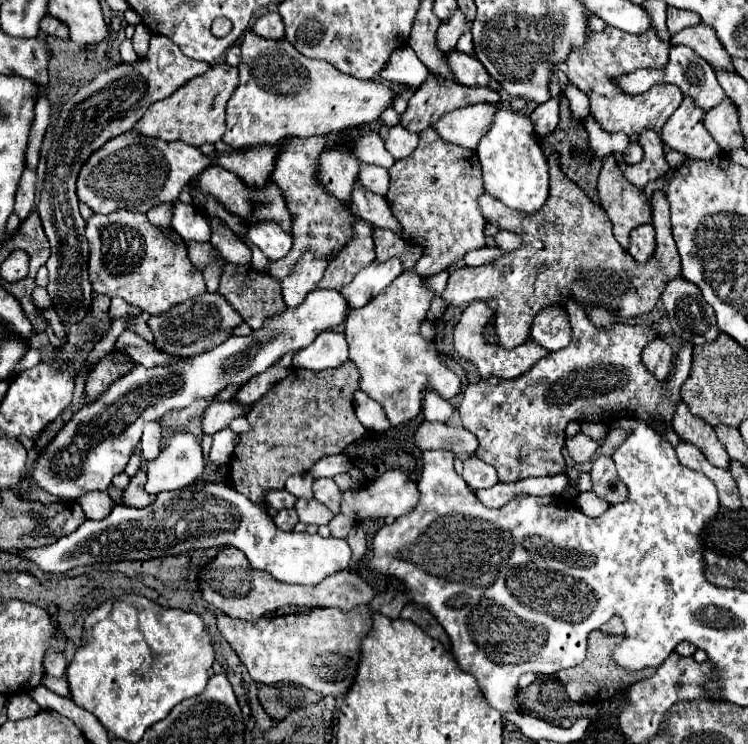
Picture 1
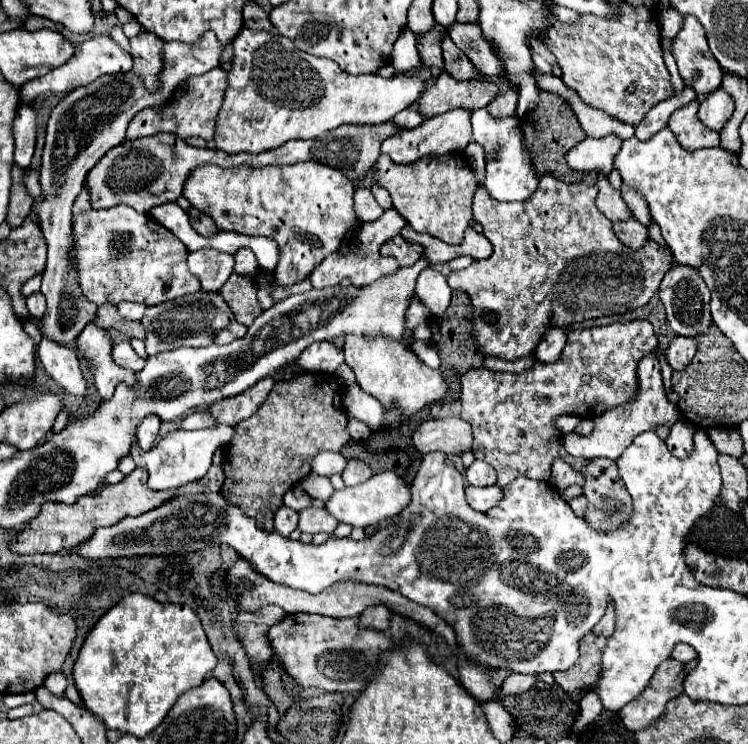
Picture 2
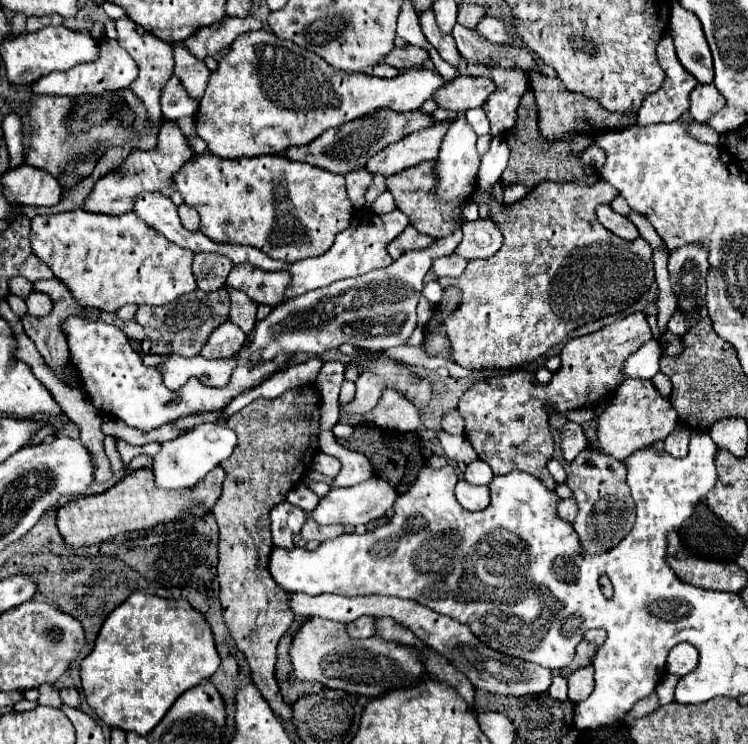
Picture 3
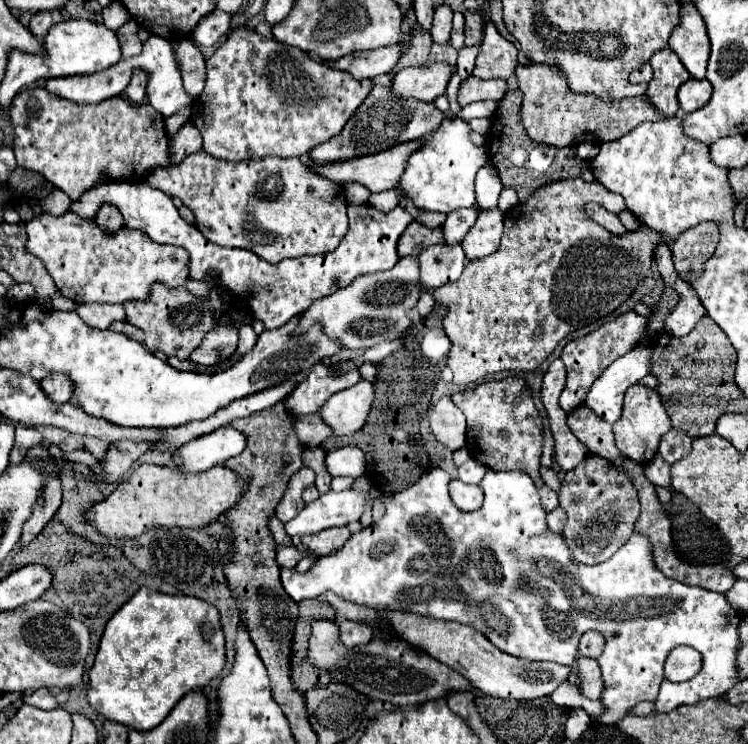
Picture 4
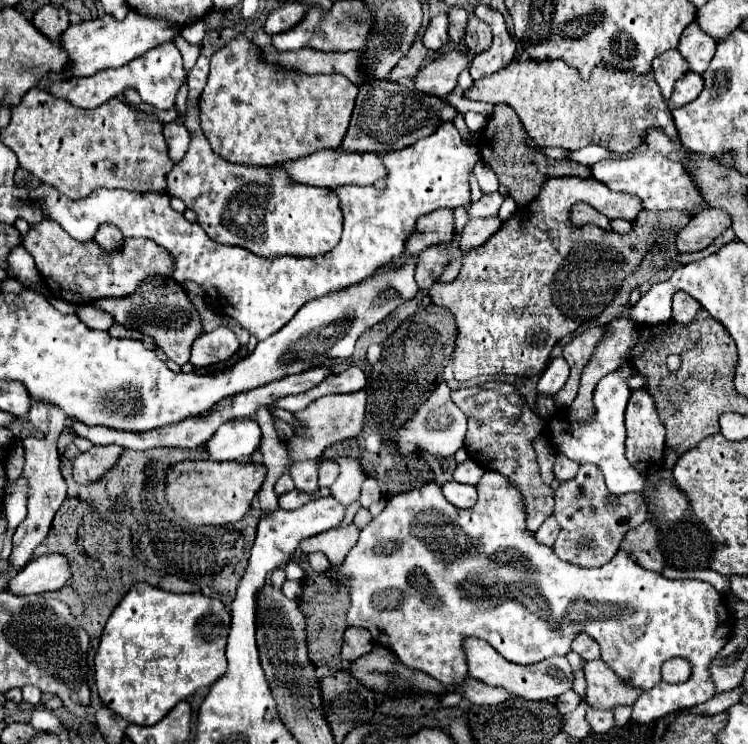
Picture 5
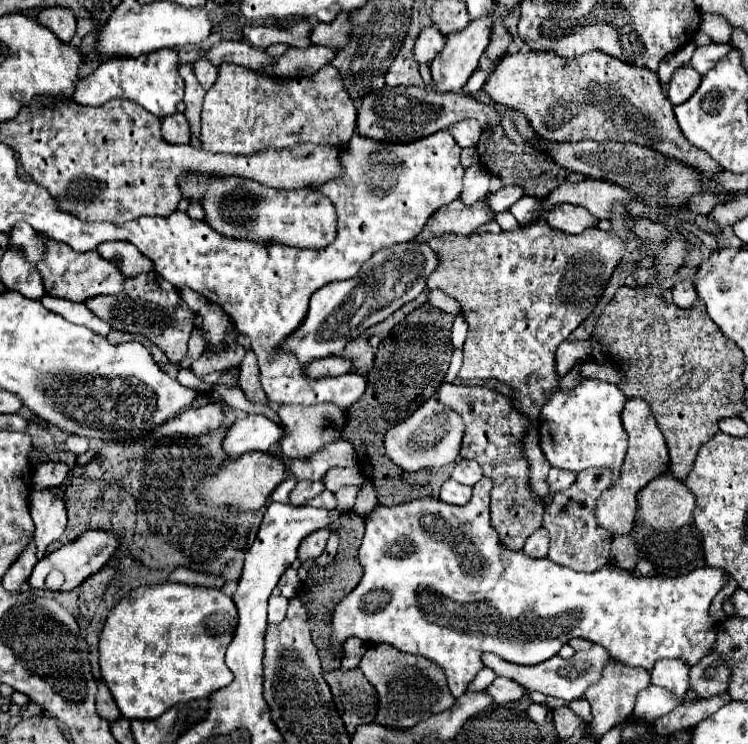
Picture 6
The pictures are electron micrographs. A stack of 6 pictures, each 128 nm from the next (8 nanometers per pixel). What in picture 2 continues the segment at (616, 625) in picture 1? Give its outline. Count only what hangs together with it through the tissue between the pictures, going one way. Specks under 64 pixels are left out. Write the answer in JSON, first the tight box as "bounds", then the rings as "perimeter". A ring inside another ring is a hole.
{"bounds":[592,603,616,636],"perimeter":[[[610,603],[607,606],[604,618],[598,622],[596,628],[592,628],[592,632],[594,634],[602,634],[602,636],[612,636],[614,628],[616,628],[616,614],[613,604]]]}

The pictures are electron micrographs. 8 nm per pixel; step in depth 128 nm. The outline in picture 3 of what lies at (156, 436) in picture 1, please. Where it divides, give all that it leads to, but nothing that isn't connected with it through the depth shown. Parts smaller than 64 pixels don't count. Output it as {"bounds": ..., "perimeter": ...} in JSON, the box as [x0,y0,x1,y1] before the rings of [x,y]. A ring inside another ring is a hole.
{"bounds":[62,316,290,432],"perimeter":[[[76,316],[66,318],[66,322],[62,324],[62,330],[68,338],[70,362],[78,370],[82,388],[86,390],[92,404],[100,412],[104,412],[104,414],[110,412],[112,416],[120,418],[128,426],[138,428],[142,432],[150,432],[166,422],[174,422],[182,416],[196,414],[196,412],[222,410],[230,404],[232,398],[236,398],[240,392],[244,392],[248,388],[254,388],[262,378],[268,378],[272,372],[282,368],[290,358],[286,354],[278,354],[272,362],[266,362],[254,370],[250,370],[248,366],[240,366],[234,370],[230,384],[224,388],[216,388],[216,390],[190,378],[190,382],[184,388],[180,388],[180,392],[176,392],[178,404],[166,406],[166,402],[172,398],[172,392],[168,388],[164,388],[158,368],[146,366],[142,362],[142,356],[130,348],[128,336],[122,330],[118,330],[112,324],[100,322],[100,320],[90,322],[90,320],[76,318]]]}

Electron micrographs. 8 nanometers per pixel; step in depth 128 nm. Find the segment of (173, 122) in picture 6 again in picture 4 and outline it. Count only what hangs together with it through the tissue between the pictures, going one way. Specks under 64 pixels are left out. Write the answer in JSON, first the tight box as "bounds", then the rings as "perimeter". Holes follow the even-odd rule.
{"bounds":[170,122,202,164],"perimeter":[[[186,122],[180,128],[180,132],[176,134],[176,138],[172,140],[172,150],[170,152],[174,152],[174,160],[178,164],[186,156],[190,156],[190,154],[194,154],[198,150],[202,150],[202,136],[190,122]]]}

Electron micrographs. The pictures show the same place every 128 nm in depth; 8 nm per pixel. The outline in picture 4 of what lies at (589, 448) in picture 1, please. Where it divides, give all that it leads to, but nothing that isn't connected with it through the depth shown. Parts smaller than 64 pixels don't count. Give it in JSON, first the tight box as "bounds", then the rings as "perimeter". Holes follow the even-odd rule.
{"bounds":[612,384,672,464],"perimeter":[[[634,384],[632,388],[628,388],[626,396],[624,396],[624,406],[622,406],[622,416],[620,420],[612,426],[614,428],[614,440],[616,440],[616,448],[630,460],[638,462],[638,464],[648,464],[652,460],[652,456],[658,452],[658,444],[660,438],[672,430],[672,422],[670,416],[666,414],[662,400],[658,398],[658,392],[640,384]]]}

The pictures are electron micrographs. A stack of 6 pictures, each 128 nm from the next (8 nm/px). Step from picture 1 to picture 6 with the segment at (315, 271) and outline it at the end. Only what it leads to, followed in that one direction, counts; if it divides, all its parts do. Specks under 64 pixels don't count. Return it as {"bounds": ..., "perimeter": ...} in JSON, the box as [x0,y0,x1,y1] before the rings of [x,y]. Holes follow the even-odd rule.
{"bounds":[180,64,336,250],"perimeter":[[[180,64],[180,74],[186,82],[186,94],[184,94],[184,116],[190,124],[190,132],[192,132],[192,140],[190,144],[194,148],[200,148],[200,112],[202,112],[202,100],[206,90],[200,86],[200,82],[196,80],[194,72],[192,72],[192,64]],[[192,172],[180,176],[180,190],[182,198],[190,204],[202,204],[206,212],[204,222],[212,230],[234,240],[252,240],[258,244],[276,242],[320,250],[336,238],[336,208],[316,190],[276,190],[264,188],[254,180],[236,180],[236,176],[224,176],[220,180],[220,176],[192,176]]]}

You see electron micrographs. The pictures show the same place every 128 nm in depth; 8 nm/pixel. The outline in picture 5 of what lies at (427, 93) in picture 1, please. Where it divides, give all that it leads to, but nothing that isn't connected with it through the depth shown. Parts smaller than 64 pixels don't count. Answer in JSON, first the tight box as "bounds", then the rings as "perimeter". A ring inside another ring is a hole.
{"bounds":[464,60,680,152],"perimeter":[[[528,60],[512,62],[508,68],[480,78],[464,96],[470,100],[512,106],[528,136],[542,148],[560,146],[578,150],[598,144],[612,152],[628,152],[640,144],[642,132],[650,126],[662,128],[680,148],[672,112],[652,74],[634,76],[632,72],[596,68],[596,74],[592,74],[590,80],[582,80],[578,72],[562,60]]]}

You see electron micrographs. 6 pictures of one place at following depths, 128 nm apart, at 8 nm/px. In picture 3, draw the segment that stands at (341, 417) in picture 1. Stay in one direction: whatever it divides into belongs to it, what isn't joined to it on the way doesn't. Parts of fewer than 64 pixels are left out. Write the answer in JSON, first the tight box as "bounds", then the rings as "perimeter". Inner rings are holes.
{"bounds":[214,386,320,726],"perimeter":[[[302,386],[286,390],[278,398],[258,398],[238,414],[226,420],[238,436],[238,444],[228,460],[222,460],[226,472],[220,502],[214,504],[214,518],[220,526],[220,602],[224,622],[244,652],[252,680],[262,692],[270,708],[290,726],[292,706],[280,696],[274,680],[276,646],[290,628],[294,614],[288,606],[286,592],[268,574],[268,556],[272,550],[270,510],[286,500],[286,494],[310,474],[310,464],[318,452],[320,434],[320,392],[316,386]]]}

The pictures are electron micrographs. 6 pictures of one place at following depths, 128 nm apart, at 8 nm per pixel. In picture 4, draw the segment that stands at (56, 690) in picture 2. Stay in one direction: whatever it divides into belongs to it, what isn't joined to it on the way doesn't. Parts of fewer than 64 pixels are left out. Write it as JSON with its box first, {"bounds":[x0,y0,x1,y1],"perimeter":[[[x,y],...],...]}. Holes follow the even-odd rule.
{"bounds":[22,688,58,710],"perimeter":[[[40,688],[40,690],[36,690],[34,694],[24,694],[22,696],[22,700],[26,702],[26,704],[30,704],[30,706],[36,706],[36,708],[42,708],[42,710],[52,710],[52,708],[58,708],[58,702],[56,702],[56,698],[50,694],[50,690],[48,688]]]}

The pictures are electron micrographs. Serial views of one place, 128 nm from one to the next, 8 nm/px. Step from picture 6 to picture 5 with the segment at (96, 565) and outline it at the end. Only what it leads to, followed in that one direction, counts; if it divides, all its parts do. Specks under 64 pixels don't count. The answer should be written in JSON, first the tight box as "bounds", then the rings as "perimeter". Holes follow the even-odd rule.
{"bounds":[8,556,70,596],"perimeter":[[[40,556],[30,560],[14,578],[8,582],[8,592],[14,596],[42,594],[48,590],[60,590],[70,578],[70,566],[64,556]]]}

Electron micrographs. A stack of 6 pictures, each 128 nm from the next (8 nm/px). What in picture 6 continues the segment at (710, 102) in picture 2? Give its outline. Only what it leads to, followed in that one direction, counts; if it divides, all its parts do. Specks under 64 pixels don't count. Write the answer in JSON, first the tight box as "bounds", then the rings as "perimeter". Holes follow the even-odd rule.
{"bounds":[668,66,702,106],"perimeter":[[[690,66],[678,68],[678,70],[674,72],[670,84],[668,84],[668,86],[670,86],[670,90],[668,90],[670,102],[672,102],[674,106],[686,102],[686,100],[696,92],[696,88],[700,86],[700,80],[702,80],[702,76],[700,76],[696,70],[692,70]]]}

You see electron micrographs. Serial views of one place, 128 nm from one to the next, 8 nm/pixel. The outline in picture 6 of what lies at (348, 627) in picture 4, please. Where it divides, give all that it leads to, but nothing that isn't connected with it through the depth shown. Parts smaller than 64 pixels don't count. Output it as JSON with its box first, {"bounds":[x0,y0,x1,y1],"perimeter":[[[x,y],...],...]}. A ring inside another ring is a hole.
{"bounds":[342,636,366,670],"perimeter":[[[350,636],[344,644],[342,644],[342,650],[344,650],[344,656],[342,656],[342,668],[344,670],[352,670],[360,664],[360,658],[366,650],[366,644],[364,640],[356,638],[356,636]]]}

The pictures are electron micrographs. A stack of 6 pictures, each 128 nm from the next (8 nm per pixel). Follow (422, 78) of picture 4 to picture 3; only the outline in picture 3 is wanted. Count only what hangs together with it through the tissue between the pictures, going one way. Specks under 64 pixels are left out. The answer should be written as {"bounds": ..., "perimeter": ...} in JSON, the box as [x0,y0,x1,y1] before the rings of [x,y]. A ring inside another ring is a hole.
{"bounds":[196,30,444,158],"perimeter":[[[256,30],[240,34],[218,60],[218,70],[212,72],[196,112],[196,130],[208,142],[210,154],[220,158],[280,154],[290,144],[304,146],[324,130],[380,108],[418,110],[442,84],[444,78],[426,68],[410,68],[390,80],[362,72],[350,74],[290,40],[280,40],[274,32]]]}

